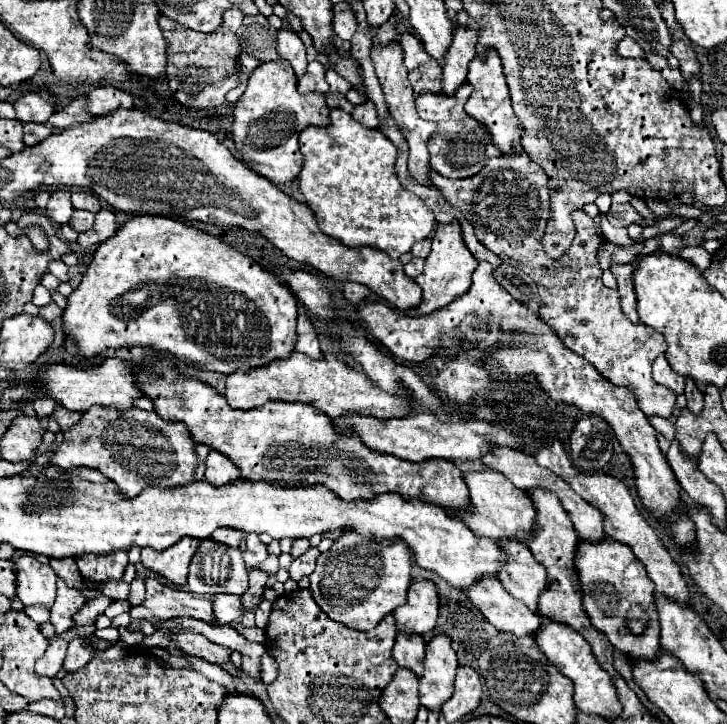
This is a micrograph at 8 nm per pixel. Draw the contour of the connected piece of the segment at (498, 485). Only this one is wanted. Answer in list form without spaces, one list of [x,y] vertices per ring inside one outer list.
[[[479,471],[479,473],[467,473],[463,475],[465,483],[469,487],[469,497],[473,511],[471,513],[451,513],[449,515],[459,515],[471,531],[479,537],[489,537],[495,541],[501,539],[517,539],[517,533],[529,535],[535,527],[535,507],[531,503],[531,497],[525,491],[519,491],[503,473],[495,471]]]

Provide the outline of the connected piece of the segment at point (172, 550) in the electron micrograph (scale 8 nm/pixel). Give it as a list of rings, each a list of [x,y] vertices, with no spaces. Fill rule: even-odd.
[[[181,539],[175,543],[175,547],[169,547],[167,551],[155,551],[155,549],[141,549],[141,563],[145,569],[151,569],[169,581],[173,581],[177,587],[183,587],[187,583],[187,569],[189,561],[199,547],[199,539]]]

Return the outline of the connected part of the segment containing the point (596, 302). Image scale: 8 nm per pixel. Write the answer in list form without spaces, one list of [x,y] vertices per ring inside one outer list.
[[[525,153],[501,155],[493,157],[477,175],[467,179],[447,179],[437,171],[431,171],[429,177],[443,197],[463,211],[475,227],[477,239],[489,251],[533,277],[541,295],[541,319],[555,329],[565,347],[587,359],[611,383],[631,389],[647,417],[673,415],[675,393],[655,383],[651,377],[651,365],[659,353],[665,353],[667,341],[647,325],[633,325],[619,307],[619,293],[603,285],[597,249],[605,239],[597,233],[595,221],[582,209],[574,211],[572,219],[577,227],[577,237],[569,255],[547,259],[543,253],[541,235],[547,223],[549,189],[547,175],[535,161]]]

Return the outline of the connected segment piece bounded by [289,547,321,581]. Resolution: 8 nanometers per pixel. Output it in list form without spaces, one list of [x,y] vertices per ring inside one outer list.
[[[309,547],[301,557],[297,557],[297,559],[293,561],[293,565],[289,567],[291,579],[299,581],[299,579],[303,579],[303,577],[309,577],[309,575],[315,571],[315,561],[317,561],[319,555],[321,555],[321,553],[319,553],[317,547]]]

